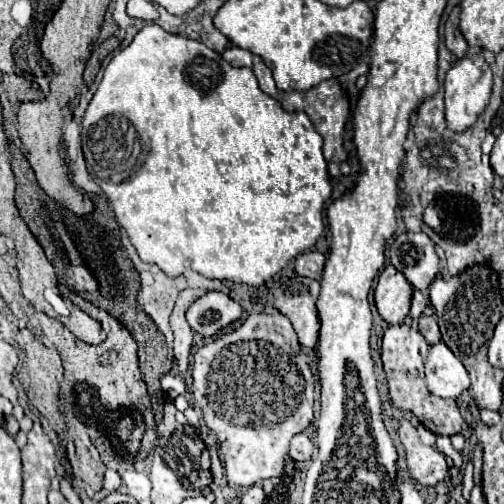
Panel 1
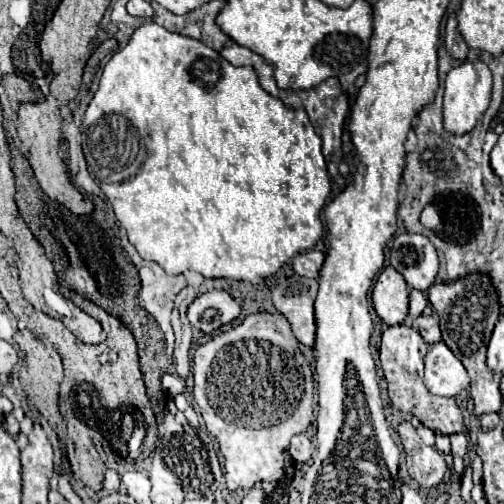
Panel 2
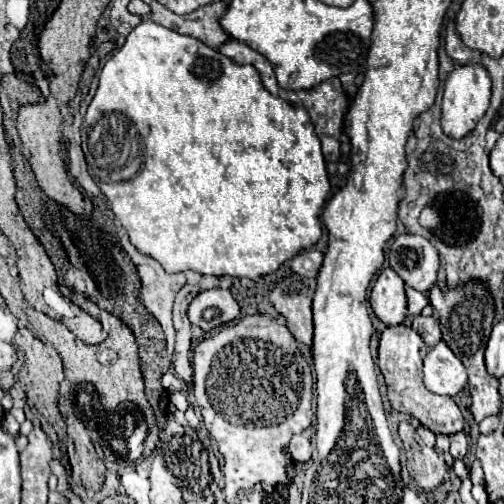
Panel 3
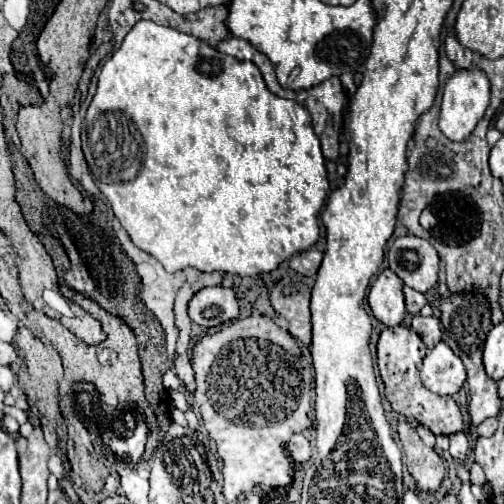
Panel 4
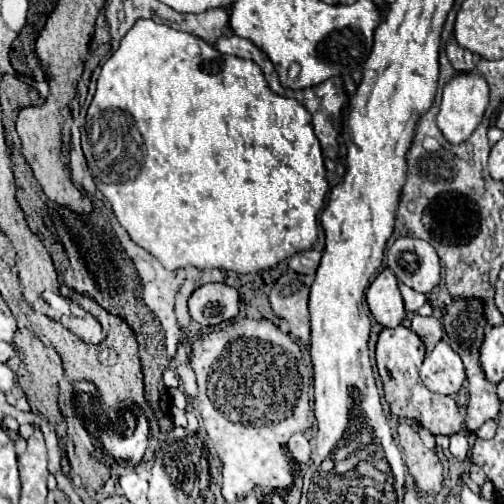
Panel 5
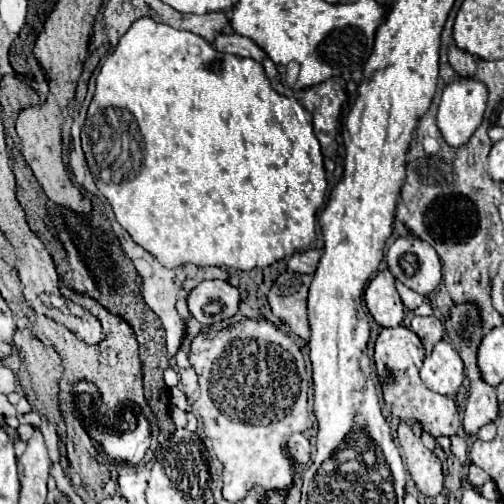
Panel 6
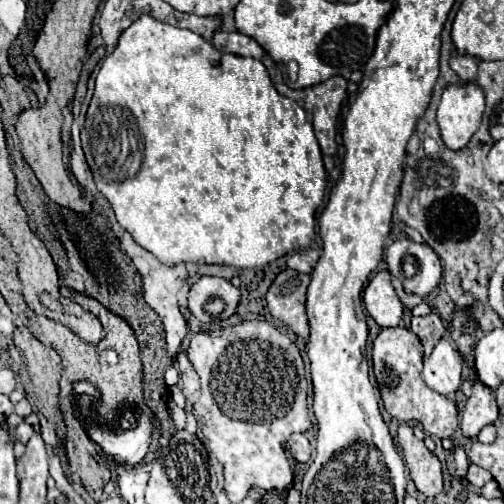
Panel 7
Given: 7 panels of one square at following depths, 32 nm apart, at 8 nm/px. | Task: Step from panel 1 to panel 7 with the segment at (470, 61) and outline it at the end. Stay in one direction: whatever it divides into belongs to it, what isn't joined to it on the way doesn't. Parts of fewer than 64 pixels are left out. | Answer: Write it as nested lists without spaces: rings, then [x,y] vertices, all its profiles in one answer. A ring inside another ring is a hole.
[[[458,82],[444,90],[438,106],[438,126],[450,150],[460,150],[468,144],[482,122],[484,104],[486,94],[478,82]]]

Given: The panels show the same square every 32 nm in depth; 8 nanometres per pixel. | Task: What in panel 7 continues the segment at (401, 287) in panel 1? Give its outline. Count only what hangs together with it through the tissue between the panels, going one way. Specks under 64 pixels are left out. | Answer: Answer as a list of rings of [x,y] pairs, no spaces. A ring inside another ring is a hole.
[[[378,272],[364,290],[364,306],[378,326],[398,326],[404,314],[404,306],[390,282],[390,272]]]

